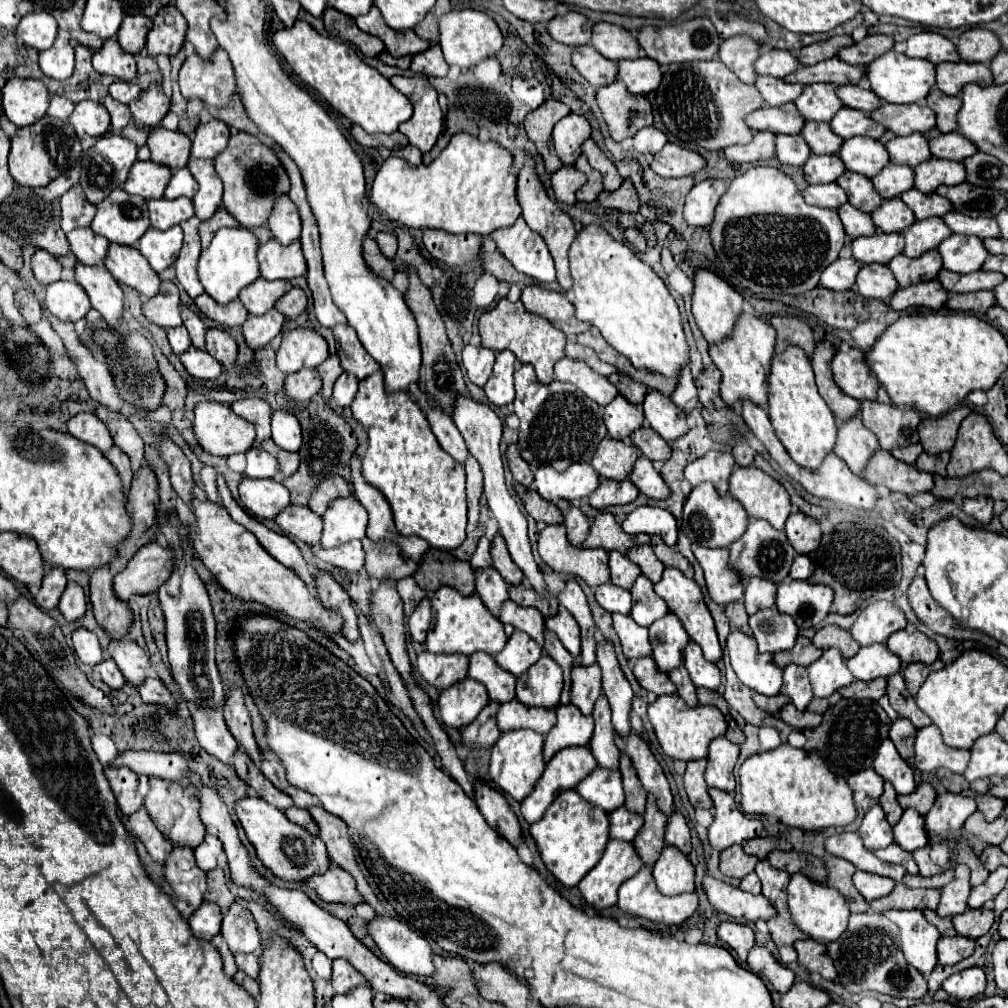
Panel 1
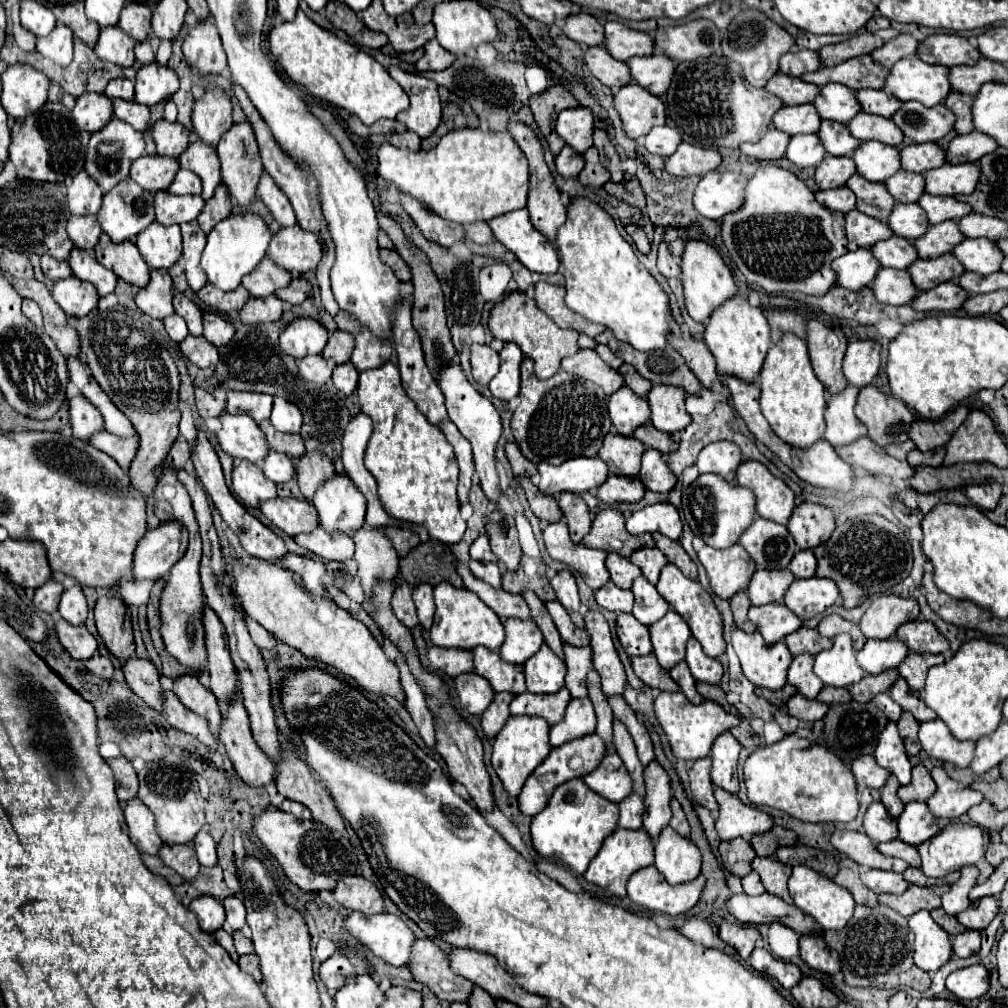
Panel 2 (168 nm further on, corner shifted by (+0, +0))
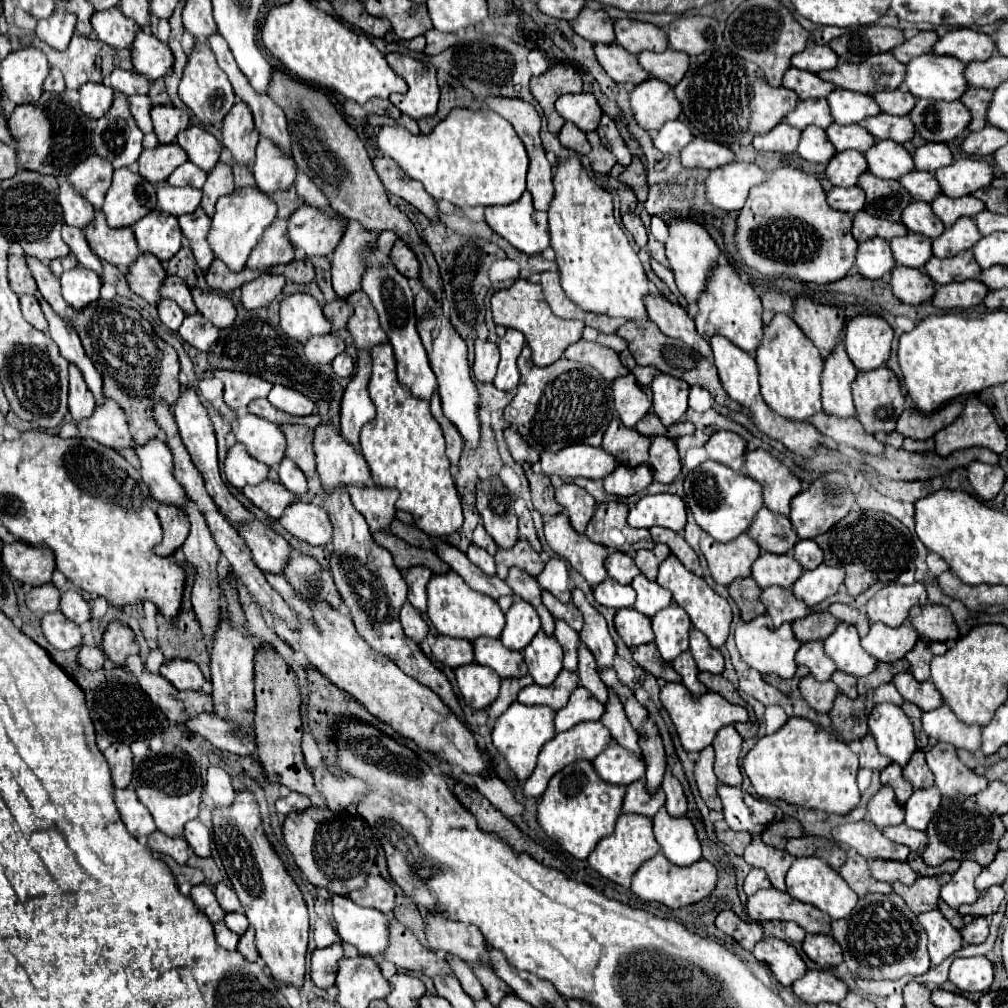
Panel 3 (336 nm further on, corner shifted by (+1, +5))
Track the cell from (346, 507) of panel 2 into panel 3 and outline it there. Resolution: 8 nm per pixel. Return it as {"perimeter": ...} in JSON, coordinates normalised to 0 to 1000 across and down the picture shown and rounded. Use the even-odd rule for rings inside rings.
{"perimeter":[[[314,422],[311,445],[314,451],[314,471],[320,485],[332,481],[364,481],[368,475],[366,461],[330,422]]]}

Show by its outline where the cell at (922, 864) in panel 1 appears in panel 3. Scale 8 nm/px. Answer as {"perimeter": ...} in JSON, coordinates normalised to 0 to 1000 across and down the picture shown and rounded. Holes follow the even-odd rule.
{"perimeter":[[[936,791],[930,807],[926,809],[920,828],[922,838],[916,844],[916,854],[920,858],[934,858],[939,852],[965,852],[971,858],[979,860],[989,844],[991,844],[991,832],[997,826],[997,818],[989,807],[983,807],[967,797],[967,791]]]}

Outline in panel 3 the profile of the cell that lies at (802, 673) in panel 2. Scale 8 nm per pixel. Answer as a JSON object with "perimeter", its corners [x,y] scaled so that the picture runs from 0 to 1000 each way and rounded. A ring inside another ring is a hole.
{"perimeter":[[[816,636],[797,638],[789,656],[791,656],[791,660],[803,662],[803,666],[809,670],[811,676],[822,676],[830,664],[828,658],[820,652],[820,648],[816,644]]]}

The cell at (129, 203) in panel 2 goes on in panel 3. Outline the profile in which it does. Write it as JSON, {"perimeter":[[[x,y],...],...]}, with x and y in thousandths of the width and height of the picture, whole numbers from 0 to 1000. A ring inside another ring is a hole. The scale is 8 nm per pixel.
{"perimeter":[[[116,168],[102,211],[108,225],[130,225],[154,207],[154,186],[130,168]]]}

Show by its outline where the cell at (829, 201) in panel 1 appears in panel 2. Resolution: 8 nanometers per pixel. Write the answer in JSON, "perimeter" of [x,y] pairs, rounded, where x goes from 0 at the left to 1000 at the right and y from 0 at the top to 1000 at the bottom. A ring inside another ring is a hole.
{"perimeter":[[[839,185],[813,188],[813,190],[810,190],[810,198],[815,204],[819,204],[821,208],[829,208],[829,210],[835,210],[835,212],[839,212],[841,208],[845,208],[849,204],[849,194]]]}

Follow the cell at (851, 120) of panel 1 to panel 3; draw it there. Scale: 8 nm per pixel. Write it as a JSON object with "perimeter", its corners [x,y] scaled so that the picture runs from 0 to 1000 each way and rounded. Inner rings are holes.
{"perimeter":[[[880,112],[860,118],[858,126],[868,138],[884,138],[890,142],[900,142],[908,134],[908,124],[904,122],[904,118],[880,114]]]}

